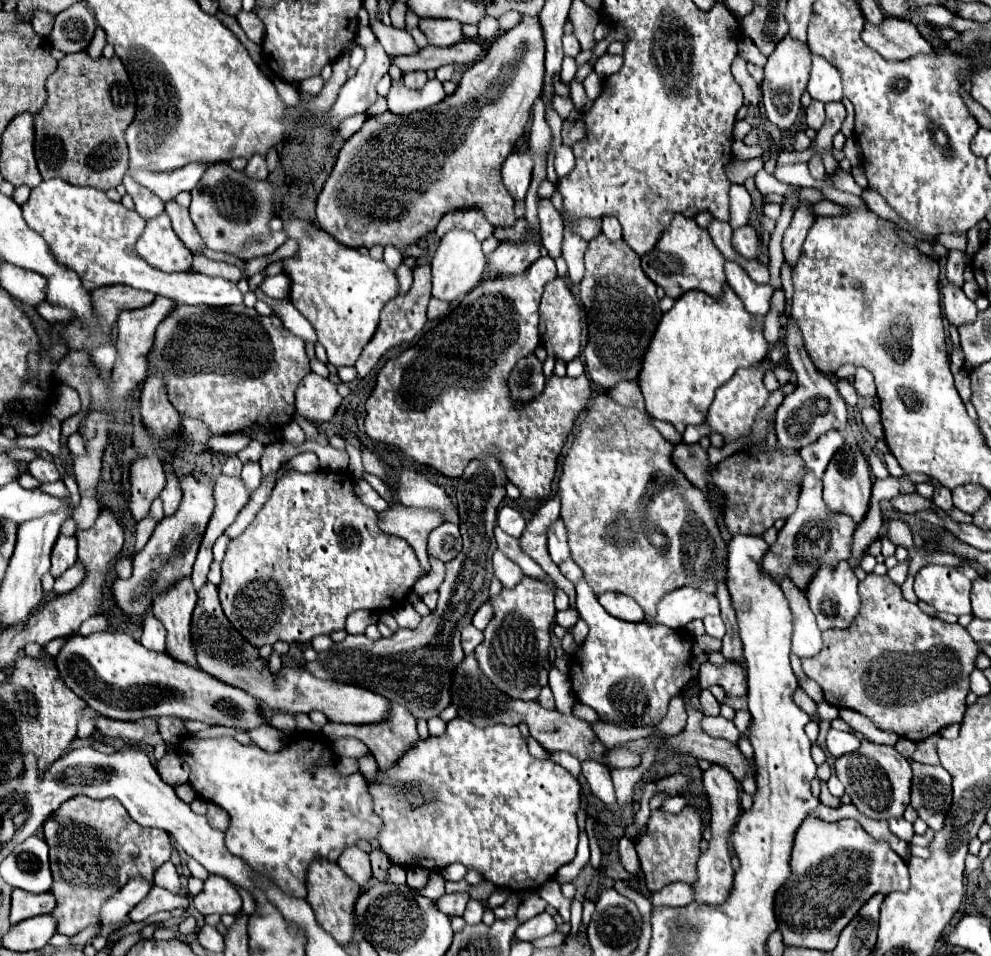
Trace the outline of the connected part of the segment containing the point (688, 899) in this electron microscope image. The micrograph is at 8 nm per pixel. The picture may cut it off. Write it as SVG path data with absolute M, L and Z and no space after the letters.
M673 882L667 884L663 890L651 896L653 906L687 906L693 902L693 886L687 882Z

